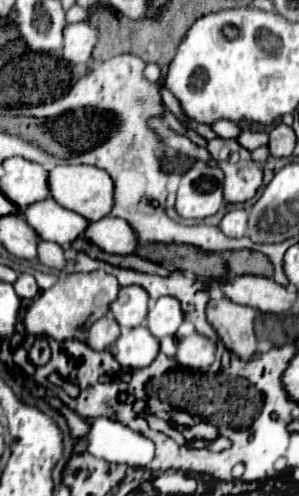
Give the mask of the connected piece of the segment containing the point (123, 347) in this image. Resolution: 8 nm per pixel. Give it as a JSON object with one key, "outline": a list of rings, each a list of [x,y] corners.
{"outline":[[[139,325],[133,329],[123,329],[121,337],[115,341],[115,345],[109,347],[109,351],[121,367],[141,369],[151,365],[151,361],[157,357],[159,341],[149,333],[145,325]]]}

